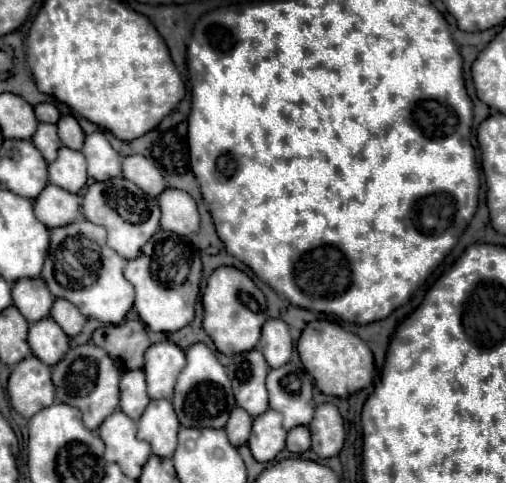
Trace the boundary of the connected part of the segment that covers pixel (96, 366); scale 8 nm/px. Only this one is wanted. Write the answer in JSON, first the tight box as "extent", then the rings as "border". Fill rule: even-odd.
{"extent":[51,343,121,431],"border":[[[91,343],[77,345],[67,351],[67,355],[51,369],[53,383],[57,389],[57,401],[73,405],[81,411],[87,429],[95,431],[119,407],[119,379],[121,371],[111,363],[111,357],[101,347]]]}

